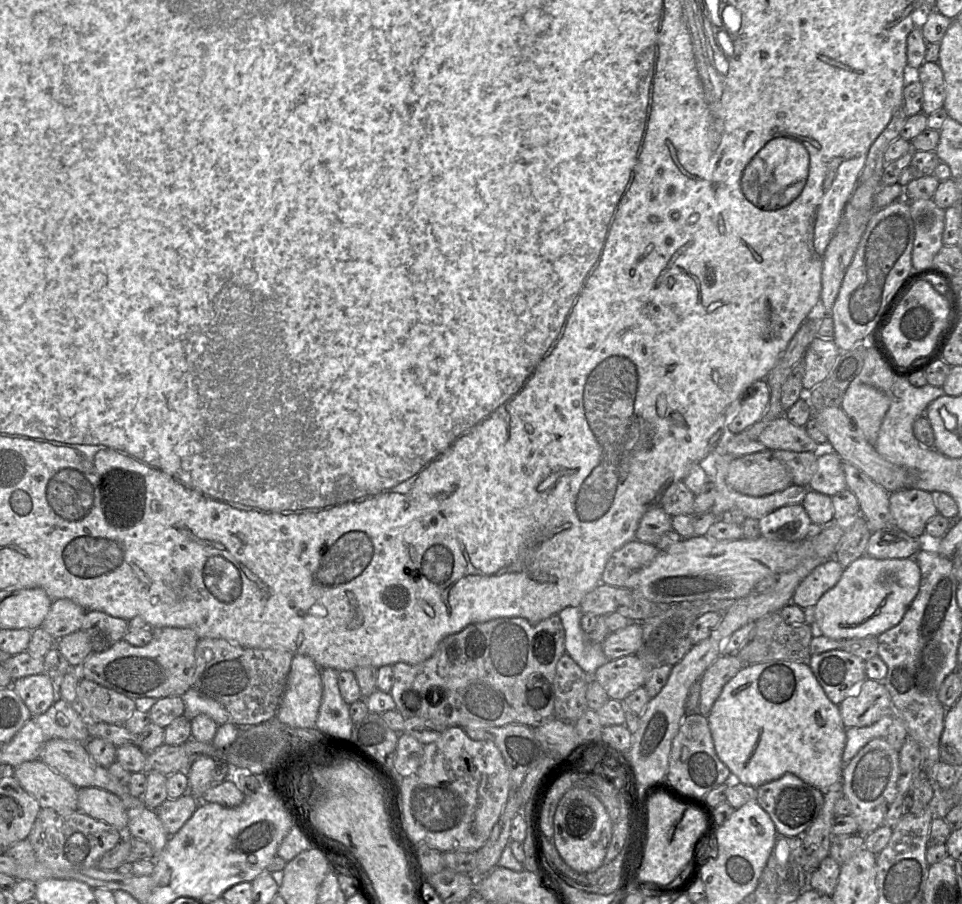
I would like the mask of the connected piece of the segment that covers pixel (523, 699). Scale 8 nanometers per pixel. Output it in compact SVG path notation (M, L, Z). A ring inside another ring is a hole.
M558 614L537 623L522 617L494 618L446 636L434 654L421 663L392 665L394 683L389 693L404 719L419 717L446 727L523 724L536 728L554 717L556 666L565 653L565 631Z

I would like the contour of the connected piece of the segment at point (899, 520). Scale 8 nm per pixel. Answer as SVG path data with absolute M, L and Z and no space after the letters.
M916 488L890 493L889 509L896 527L913 538L921 537L926 524L938 514L932 493Z

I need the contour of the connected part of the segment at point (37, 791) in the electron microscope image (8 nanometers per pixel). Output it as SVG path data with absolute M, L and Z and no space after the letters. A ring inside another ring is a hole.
M42 760L23 762L13 769L13 775L20 785L38 801L41 808L51 808L55 811L79 811L78 788Z

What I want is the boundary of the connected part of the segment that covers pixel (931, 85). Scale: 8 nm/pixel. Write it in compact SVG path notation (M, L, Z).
M924 62L918 68L918 78L923 88L922 113L930 115L943 108L946 83L939 63Z

